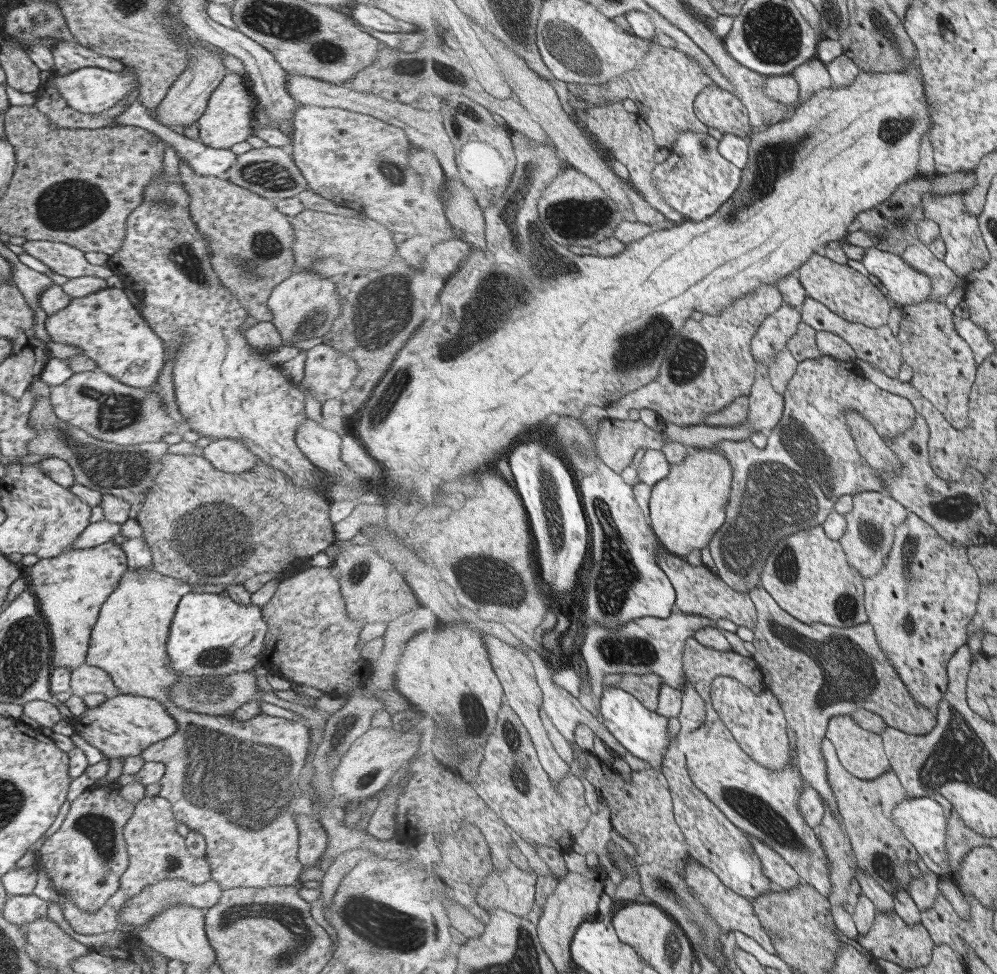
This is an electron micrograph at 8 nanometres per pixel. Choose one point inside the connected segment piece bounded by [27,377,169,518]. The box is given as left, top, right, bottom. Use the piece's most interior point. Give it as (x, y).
(127, 472)

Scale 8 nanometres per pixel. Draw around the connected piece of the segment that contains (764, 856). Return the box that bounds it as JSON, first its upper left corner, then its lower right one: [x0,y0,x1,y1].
[749,835,804,890]

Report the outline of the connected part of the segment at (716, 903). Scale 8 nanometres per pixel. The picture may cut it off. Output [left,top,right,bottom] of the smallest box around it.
[686,859,775,954]

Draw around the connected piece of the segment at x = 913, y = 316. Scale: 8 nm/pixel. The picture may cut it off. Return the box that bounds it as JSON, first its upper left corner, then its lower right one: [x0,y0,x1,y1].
[897,301,978,428]

